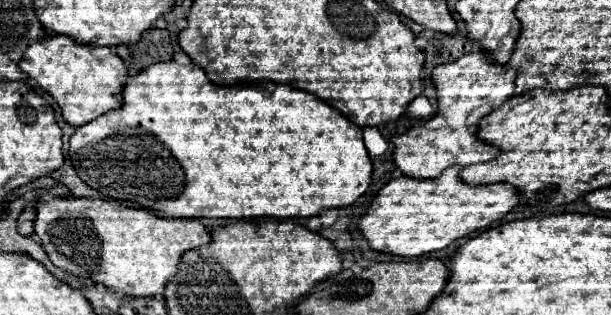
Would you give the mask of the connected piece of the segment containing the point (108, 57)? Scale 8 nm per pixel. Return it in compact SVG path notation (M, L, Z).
M50 35L40 41L30 41L18 65L28 77L36 79L38 85L54 97L62 109L62 117L72 127L82 127L122 105L120 93L128 71L112 47L92 47L72 41L64 35Z

